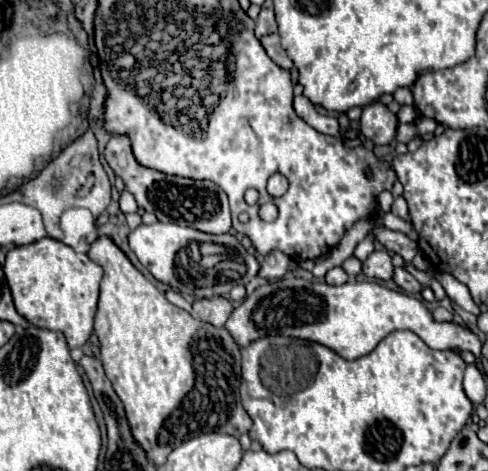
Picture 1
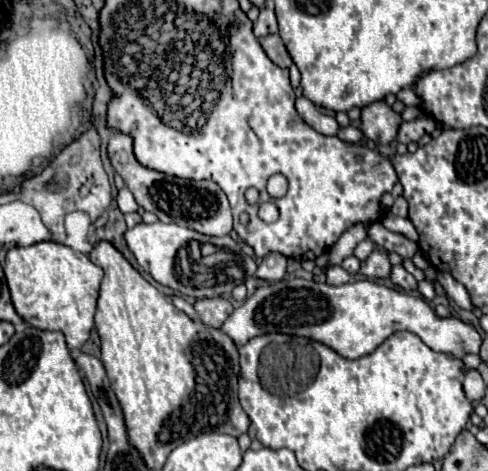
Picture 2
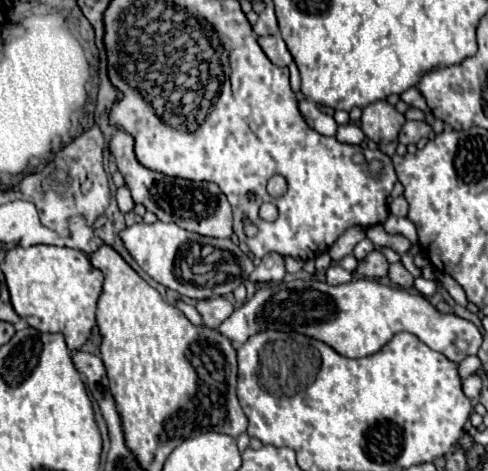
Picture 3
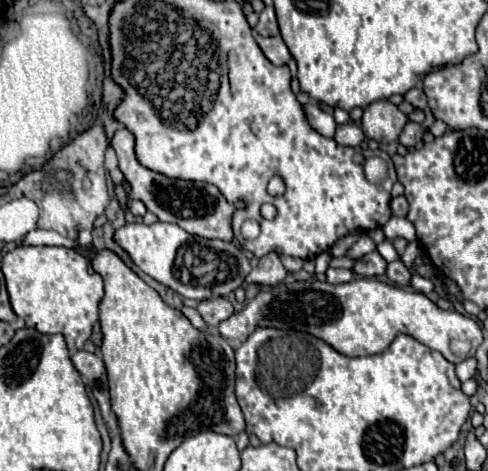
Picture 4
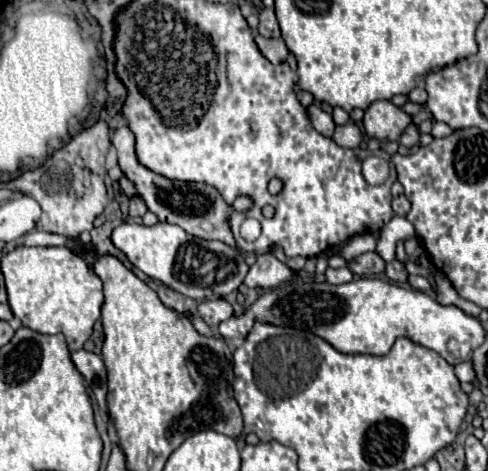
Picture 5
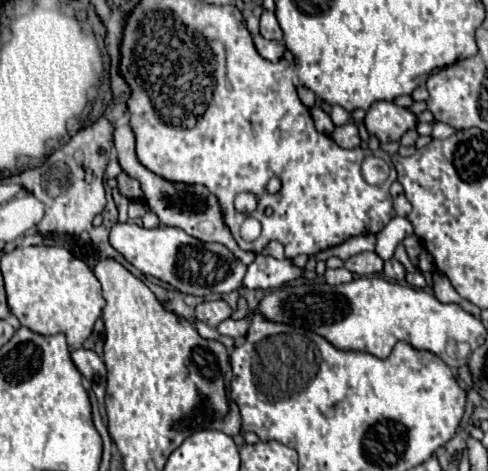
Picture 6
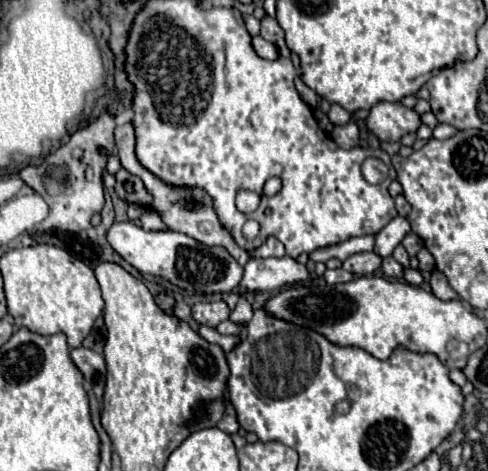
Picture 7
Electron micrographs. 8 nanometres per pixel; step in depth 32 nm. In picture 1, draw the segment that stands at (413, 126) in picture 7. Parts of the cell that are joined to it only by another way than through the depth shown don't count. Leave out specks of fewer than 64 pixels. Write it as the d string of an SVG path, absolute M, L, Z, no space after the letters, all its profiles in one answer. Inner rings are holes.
M368 104L360 118L360 132L376 146L388 144L396 136L398 118L384 104Z

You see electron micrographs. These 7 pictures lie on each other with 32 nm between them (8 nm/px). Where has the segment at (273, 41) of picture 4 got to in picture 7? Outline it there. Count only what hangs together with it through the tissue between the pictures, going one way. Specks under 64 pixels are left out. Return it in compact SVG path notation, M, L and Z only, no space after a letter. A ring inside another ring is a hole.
M254 36L252 38L252 44L254 44L254 50L258 56L262 58L268 58L268 60L276 60L280 52L276 52L276 44L268 44L262 36Z

